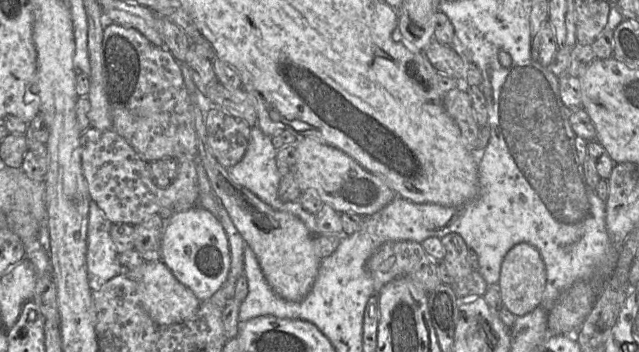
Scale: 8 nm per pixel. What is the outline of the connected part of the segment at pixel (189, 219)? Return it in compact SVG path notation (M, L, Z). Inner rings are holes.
M199 205L174 212L162 236L161 260L176 279L203 302L211 298L227 280L231 265L228 236L219 219Z

